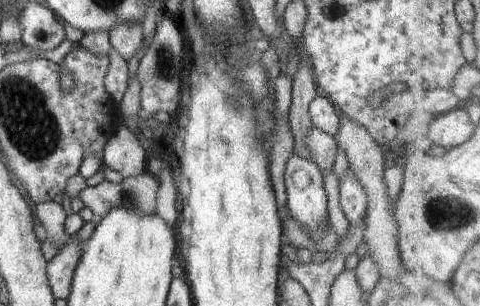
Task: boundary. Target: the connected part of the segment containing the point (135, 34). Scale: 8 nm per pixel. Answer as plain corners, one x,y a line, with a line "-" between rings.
121,23
117,27
113,27
108,33
111,46
125,61
141,55
143,47
143,31
142,25
139,23

